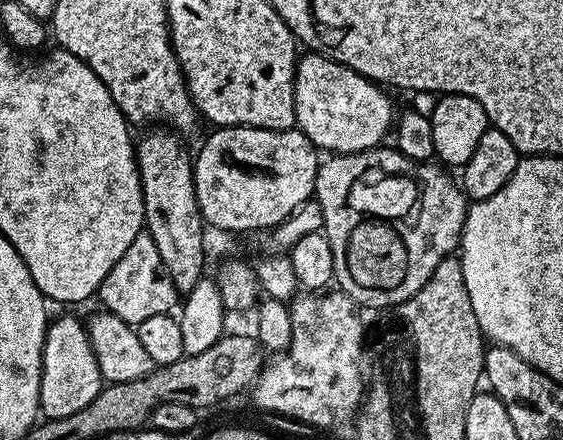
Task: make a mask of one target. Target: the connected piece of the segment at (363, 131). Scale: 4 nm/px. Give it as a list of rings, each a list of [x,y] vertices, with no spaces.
[[[319,53],[304,54],[295,63],[295,125],[299,132],[314,143],[316,150],[328,149],[331,155],[380,148],[393,129],[391,101],[383,94],[386,92],[347,65]]]

